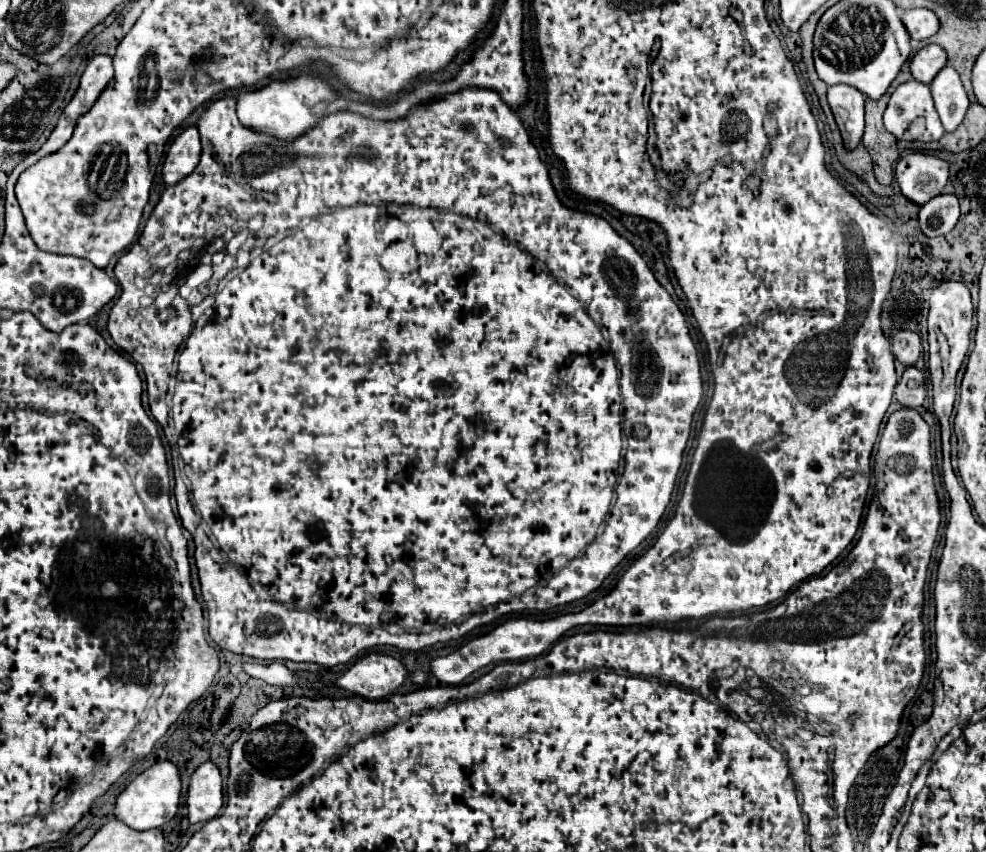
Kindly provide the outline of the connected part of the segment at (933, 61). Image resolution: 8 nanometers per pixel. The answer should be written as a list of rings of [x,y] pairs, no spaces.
[[[928,44],[922,50],[916,52],[916,56],[910,62],[910,72],[912,76],[922,82],[922,84],[930,84],[934,80],[934,76],[946,66],[946,52],[936,46],[936,44]]]

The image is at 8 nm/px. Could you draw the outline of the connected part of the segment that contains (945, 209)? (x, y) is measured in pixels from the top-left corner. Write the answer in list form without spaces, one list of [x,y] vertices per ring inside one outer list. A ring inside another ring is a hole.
[[[940,194],[930,202],[922,204],[918,212],[920,230],[928,238],[948,234],[956,226],[958,218],[960,218],[960,206],[954,194]]]

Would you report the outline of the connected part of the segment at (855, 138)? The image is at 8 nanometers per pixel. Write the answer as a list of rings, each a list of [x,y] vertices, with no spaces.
[[[836,84],[828,88],[828,96],[844,148],[854,150],[864,134],[864,94],[848,84]]]

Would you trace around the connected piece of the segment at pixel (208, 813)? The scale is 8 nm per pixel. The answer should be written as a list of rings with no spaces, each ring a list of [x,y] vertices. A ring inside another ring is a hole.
[[[204,762],[196,768],[188,786],[188,820],[190,824],[208,822],[218,816],[222,808],[222,776],[212,762]]]

